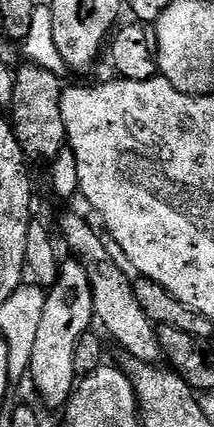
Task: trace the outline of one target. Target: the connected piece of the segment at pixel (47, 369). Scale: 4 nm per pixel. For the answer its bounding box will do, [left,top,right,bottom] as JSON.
[29,260,96,411]

